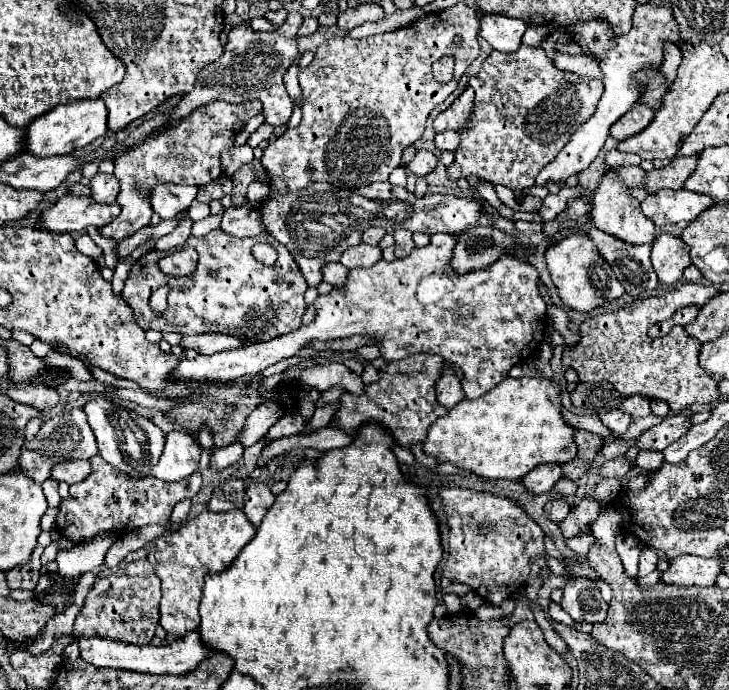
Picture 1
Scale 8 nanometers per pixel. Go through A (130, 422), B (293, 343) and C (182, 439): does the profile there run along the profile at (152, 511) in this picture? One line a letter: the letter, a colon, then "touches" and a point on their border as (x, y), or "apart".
A: touches (112, 465)
B: apart
C: touches (178, 480)

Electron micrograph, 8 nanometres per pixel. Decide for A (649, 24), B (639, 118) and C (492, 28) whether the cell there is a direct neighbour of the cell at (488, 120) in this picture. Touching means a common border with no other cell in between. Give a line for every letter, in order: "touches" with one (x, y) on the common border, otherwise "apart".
A: touches (573, 133)
B: apart
C: touches (507, 53)

